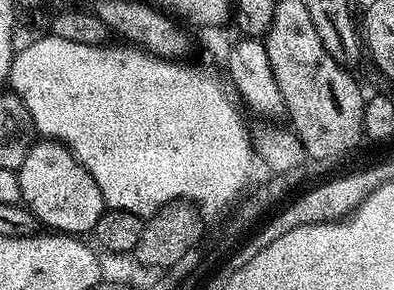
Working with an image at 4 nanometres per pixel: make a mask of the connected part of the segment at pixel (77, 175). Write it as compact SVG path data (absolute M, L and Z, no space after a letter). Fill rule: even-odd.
M48 138L34 143L33 149L23 160L23 166L16 169L21 191L21 204L33 213L38 221L46 224L46 229L57 234L89 234L92 233L95 222L107 211L107 205L99 186L95 186L95 178L91 178L89 171L78 162L69 149L55 140Z

